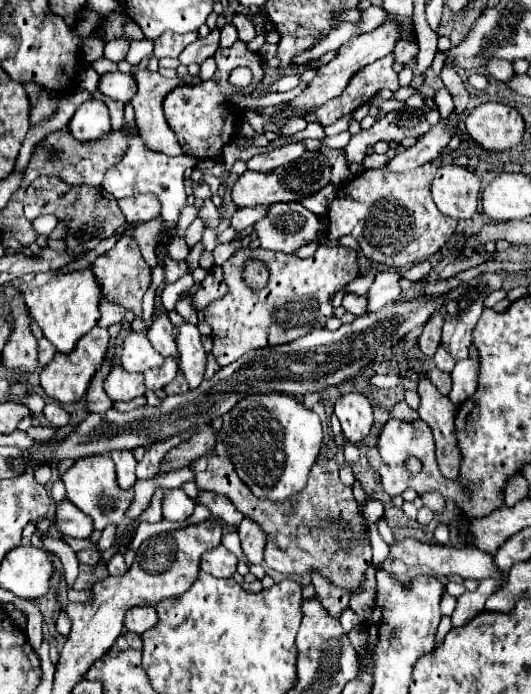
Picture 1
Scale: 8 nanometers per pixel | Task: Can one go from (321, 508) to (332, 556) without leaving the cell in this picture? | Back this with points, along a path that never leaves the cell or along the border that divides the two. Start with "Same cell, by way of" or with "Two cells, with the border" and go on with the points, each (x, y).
Same cell, by way of (321, 532)

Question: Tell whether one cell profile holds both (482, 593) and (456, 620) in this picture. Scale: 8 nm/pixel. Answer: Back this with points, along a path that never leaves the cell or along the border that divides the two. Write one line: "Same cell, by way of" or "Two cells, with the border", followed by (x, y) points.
Same cell, by way of (471, 609)

